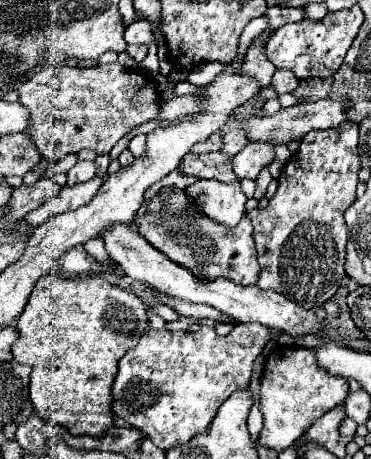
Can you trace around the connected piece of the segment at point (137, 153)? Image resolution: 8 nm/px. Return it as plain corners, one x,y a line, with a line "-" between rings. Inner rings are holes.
145,134
136,135
129,143
129,150
135,158
141,158
146,150
146,138

